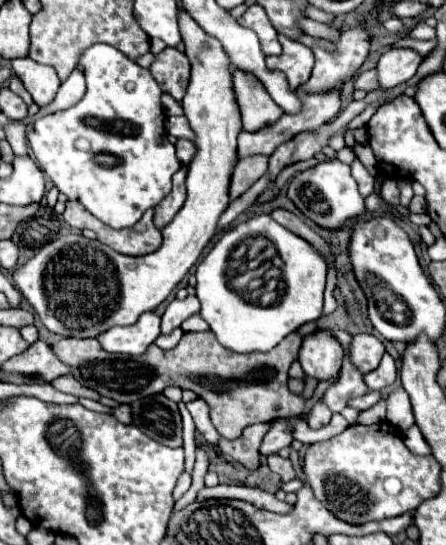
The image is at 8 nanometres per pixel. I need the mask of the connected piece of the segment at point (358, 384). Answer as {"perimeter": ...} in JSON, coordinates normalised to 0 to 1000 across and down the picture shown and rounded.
{"perimeter":[[[767,664],[767,690],[758,697],[758,705],[740,708],[731,716],[731,723],[722,727],[722,738],[731,738],[731,745],[740,745],[744,756],[762,756],[780,745],[780,738],[798,727],[816,727],[825,719],[816,697],[812,697],[812,683],[798,679],[798,672],[789,672],[785,664]]]}

